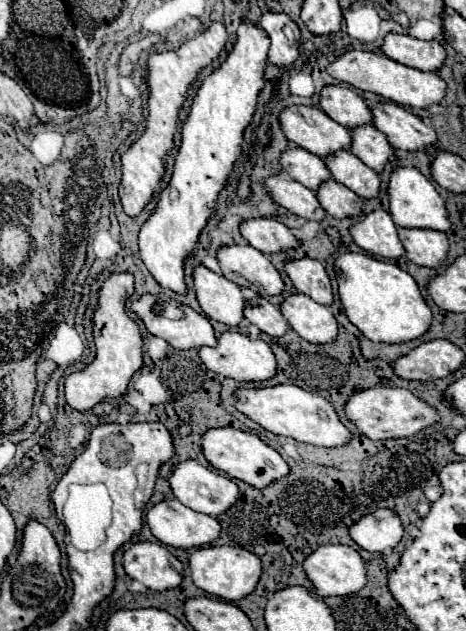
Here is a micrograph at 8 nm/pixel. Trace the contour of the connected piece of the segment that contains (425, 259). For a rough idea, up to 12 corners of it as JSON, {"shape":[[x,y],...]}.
{"shape":[[400,229],[406,257],[428,269],[446,261],[448,235]]}

